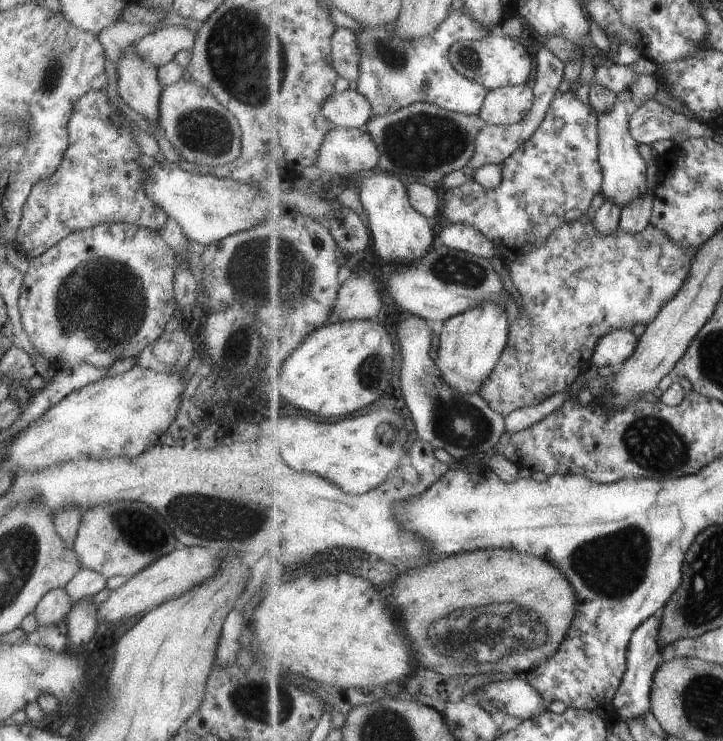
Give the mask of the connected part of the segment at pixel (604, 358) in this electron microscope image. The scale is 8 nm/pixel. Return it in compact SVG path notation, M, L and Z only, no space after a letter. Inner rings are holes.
M617 329L603 335L592 356L593 365L612 366L615 369L623 366L624 362L635 352L640 339L631 329Z

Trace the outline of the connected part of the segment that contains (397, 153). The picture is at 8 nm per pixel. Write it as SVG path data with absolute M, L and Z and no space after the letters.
M419 101L388 115L374 115L366 128L379 149L381 171L407 181L424 178L427 182L441 182L445 174L468 166L476 153L477 137L487 125L481 115L466 115Z

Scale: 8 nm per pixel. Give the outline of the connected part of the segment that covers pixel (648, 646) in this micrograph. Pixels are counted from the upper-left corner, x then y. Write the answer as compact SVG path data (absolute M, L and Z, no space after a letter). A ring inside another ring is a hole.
M651 615L647 620L644 620L636 632L633 633L628 652L628 672L625 673L624 681L621 683L614 698L615 710L618 712L618 716L625 720L642 717L644 712L652 710L651 689L653 679L658 668L665 661L660 642L658 641L662 622L663 616Z

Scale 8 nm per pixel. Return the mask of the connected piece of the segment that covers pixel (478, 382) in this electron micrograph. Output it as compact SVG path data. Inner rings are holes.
M487 302L482 307L465 311L439 325L441 335L435 362L441 369L445 382L462 394L479 394L492 372L497 368L501 355L508 348L509 318L503 307Z

